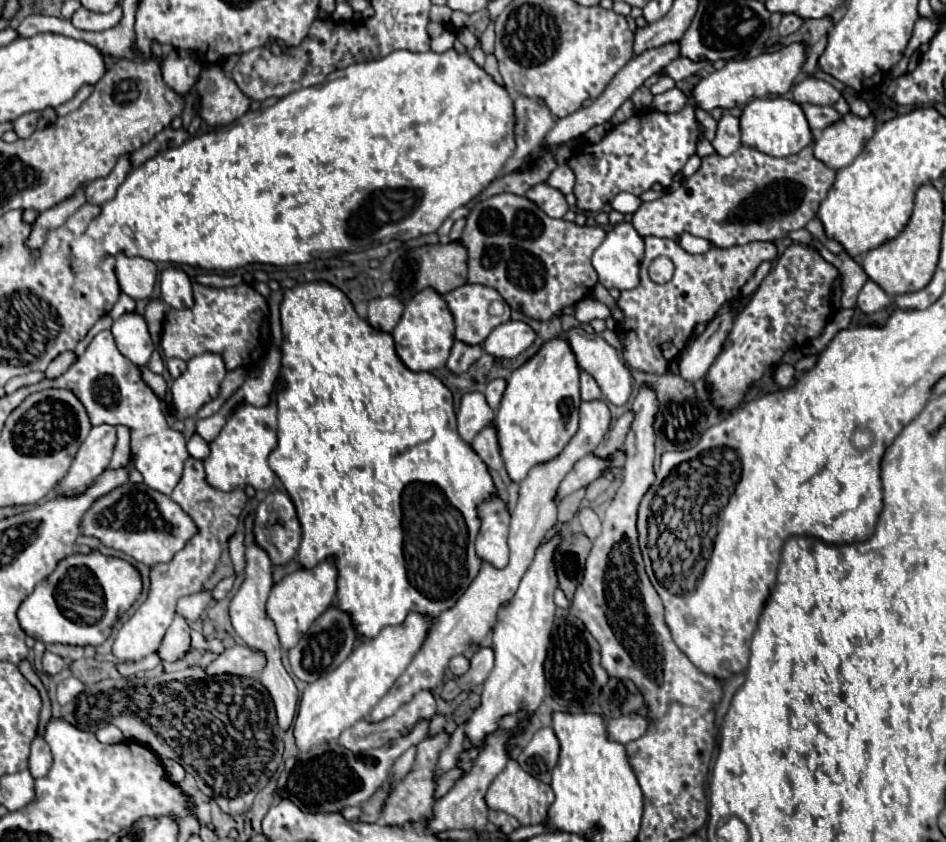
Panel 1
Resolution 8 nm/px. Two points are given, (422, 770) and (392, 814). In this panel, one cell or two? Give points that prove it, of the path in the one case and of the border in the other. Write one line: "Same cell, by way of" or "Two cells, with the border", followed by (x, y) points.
Same cell, by way of (393, 805)

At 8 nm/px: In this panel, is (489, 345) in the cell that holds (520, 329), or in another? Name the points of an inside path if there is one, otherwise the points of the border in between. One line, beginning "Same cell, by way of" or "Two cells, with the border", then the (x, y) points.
Same cell, by way of (502, 330)

